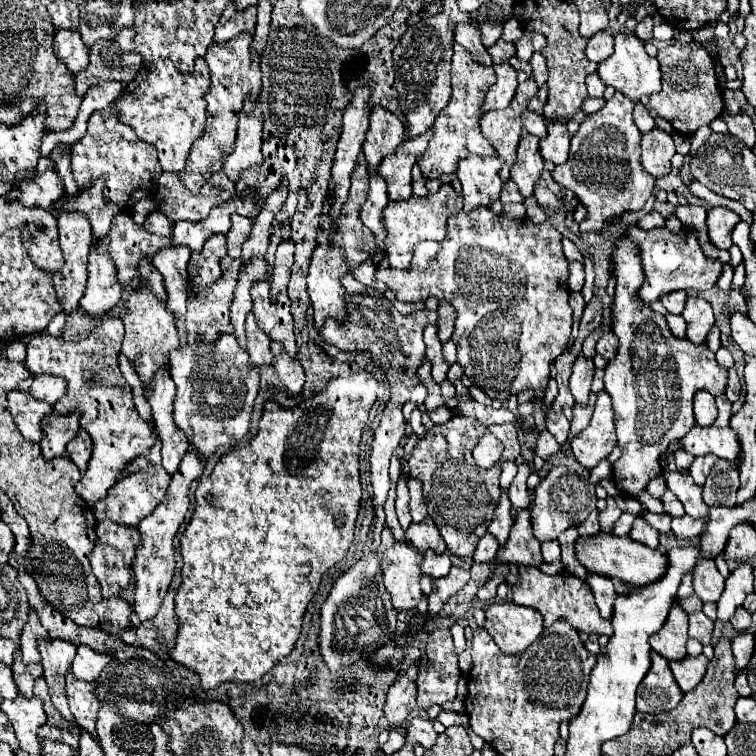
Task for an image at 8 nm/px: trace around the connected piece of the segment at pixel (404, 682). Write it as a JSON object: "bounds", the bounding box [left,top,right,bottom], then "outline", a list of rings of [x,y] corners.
{"bounds":[385,676,417,734],"outline":[[[407,676],[397,678],[397,682],[393,682],[393,686],[389,688],[387,704],[385,704],[385,716],[391,722],[397,722],[393,728],[401,730],[403,734],[407,734],[407,732],[399,722],[407,720],[409,712],[415,708],[415,698],[417,698],[417,682],[409,680]]]}

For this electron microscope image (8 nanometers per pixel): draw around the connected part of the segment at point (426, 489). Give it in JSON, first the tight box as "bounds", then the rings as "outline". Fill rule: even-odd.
{"bounds":[409,416,519,558],"outline":[[[453,416],[449,422],[433,426],[431,430],[427,430],[425,438],[417,442],[409,458],[411,478],[417,478],[423,484],[423,496],[429,516],[439,526],[439,532],[451,554],[463,558],[473,556],[479,538],[485,536],[487,532],[487,526],[493,518],[495,506],[501,496],[499,488],[501,464],[507,460],[515,460],[517,456],[519,456],[519,440],[517,440],[517,428],[513,424],[483,426],[475,418],[467,416]],[[483,432],[495,434],[505,448],[501,460],[487,470],[479,468],[471,460],[471,450],[475,448],[477,438],[483,436]]]}

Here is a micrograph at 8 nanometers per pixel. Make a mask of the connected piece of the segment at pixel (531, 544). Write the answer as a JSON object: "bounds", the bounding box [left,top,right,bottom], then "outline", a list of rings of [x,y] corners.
{"bounds":[497,510,541,566],"outline":[[[521,510],[515,516],[515,524],[511,528],[511,536],[503,548],[497,552],[497,562],[519,564],[519,566],[541,566],[541,544],[531,534],[529,510]]]}

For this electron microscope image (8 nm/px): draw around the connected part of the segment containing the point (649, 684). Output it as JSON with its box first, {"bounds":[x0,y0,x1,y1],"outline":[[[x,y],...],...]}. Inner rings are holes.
{"bounds":[637,652,683,714],"outline":[[[651,652],[651,670],[637,688],[637,710],[651,714],[669,712],[681,698],[683,692],[679,690],[675,678],[671,678],[669,662],[661,654]]]}

